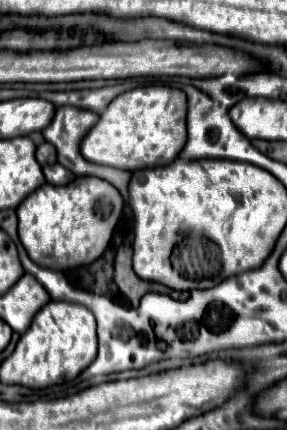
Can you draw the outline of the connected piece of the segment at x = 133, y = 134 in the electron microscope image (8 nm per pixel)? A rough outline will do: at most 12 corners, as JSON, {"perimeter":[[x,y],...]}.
{"perimeter":[[144,86],[110,102],[82,140],[94,164],[170,164],[186,94]]}

